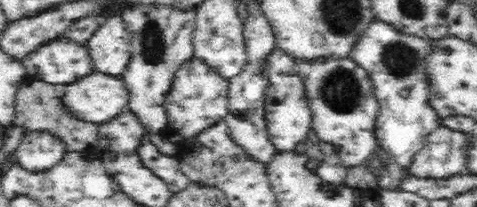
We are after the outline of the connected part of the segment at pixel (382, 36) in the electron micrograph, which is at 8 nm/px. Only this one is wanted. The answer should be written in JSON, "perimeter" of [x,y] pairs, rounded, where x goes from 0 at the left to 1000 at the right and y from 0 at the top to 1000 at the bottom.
{"perimeter":[[[788,87],[753,179],[734,271],[765,333],[788,435],[795,493],[790,686],[849,812],[857,812],[866,758],[897,700],[895,662],[929,604],[916,522],[899,493],[906,391],[895,338],[895,285],[925,208],[922,188],[834,150],[822,111]]]}

